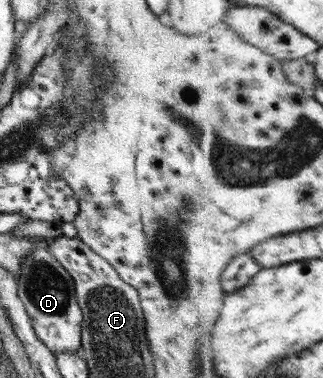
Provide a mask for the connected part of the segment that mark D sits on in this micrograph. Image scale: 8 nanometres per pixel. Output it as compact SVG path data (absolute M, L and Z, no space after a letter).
M37 247L22 261L17 279L17 296L24 306L34 335L54 354L81 352L82 314L75 298L75 285L66 270L48 250Z

